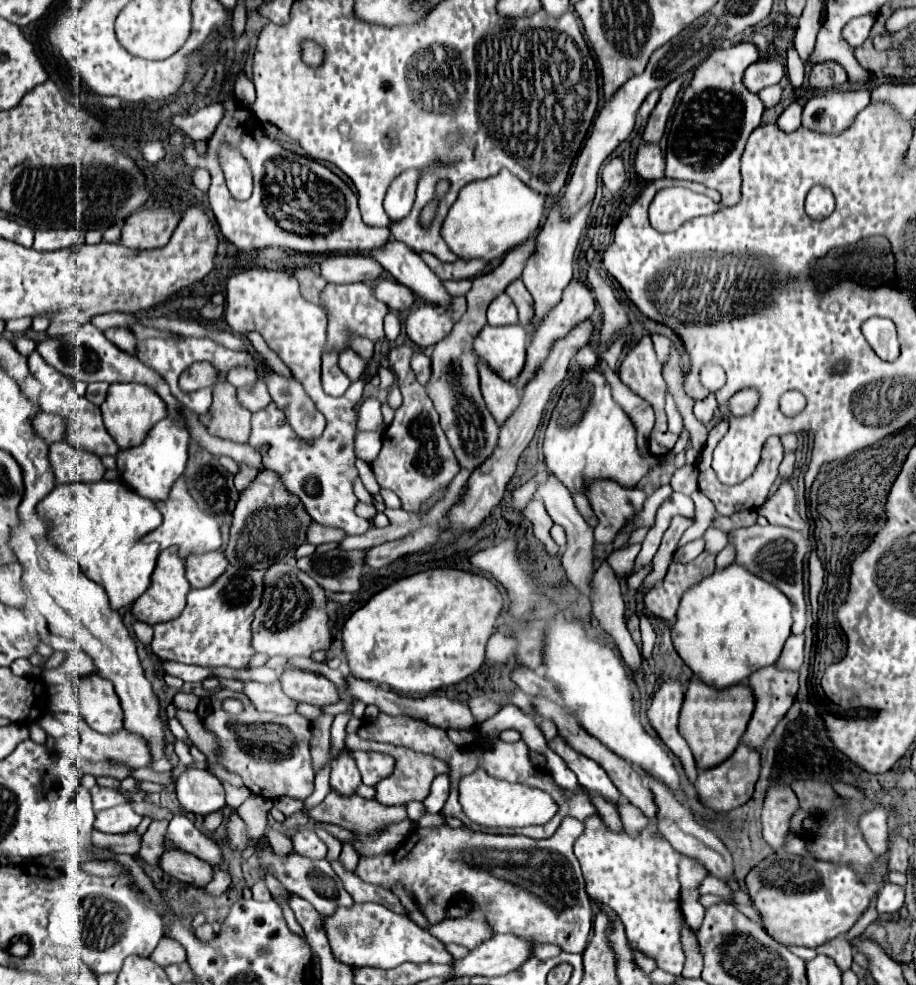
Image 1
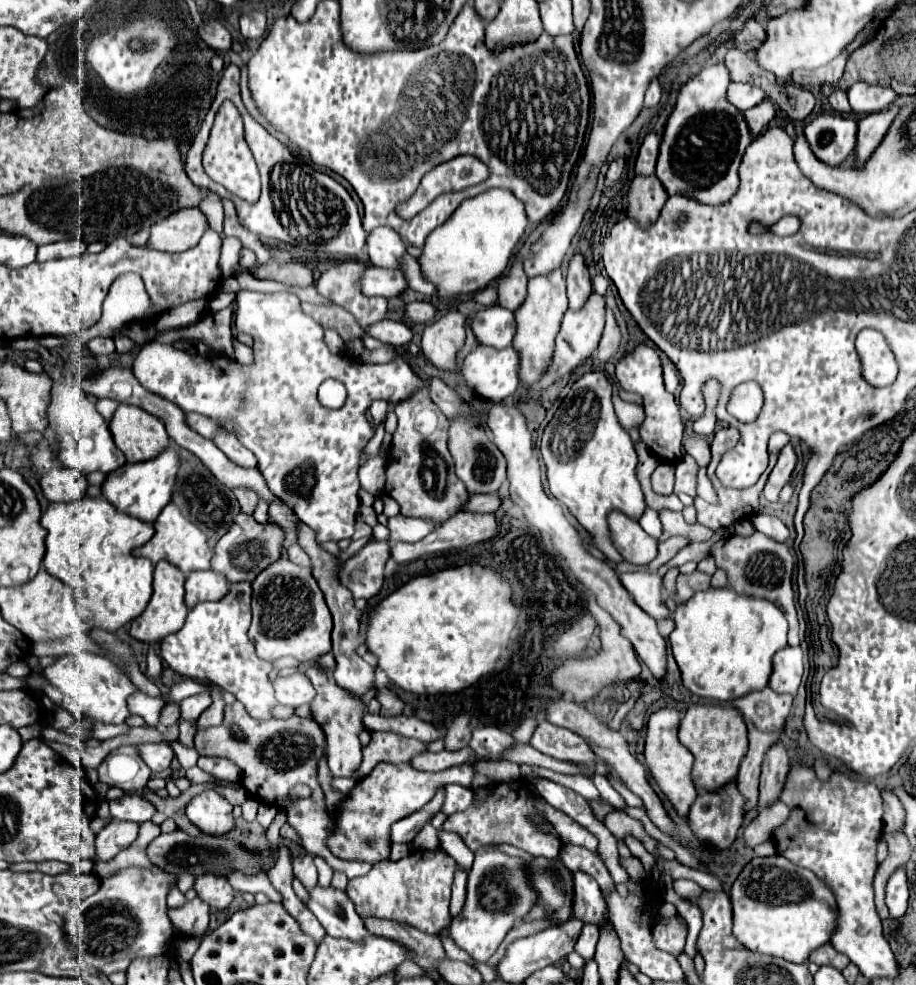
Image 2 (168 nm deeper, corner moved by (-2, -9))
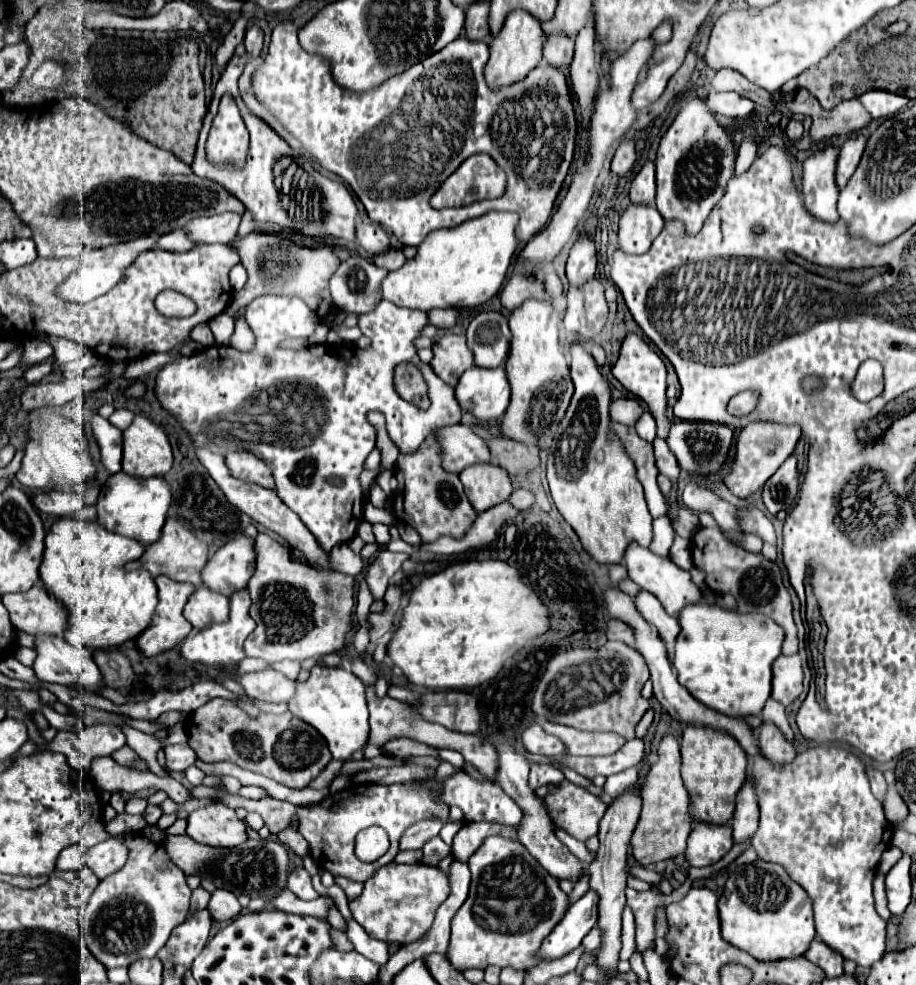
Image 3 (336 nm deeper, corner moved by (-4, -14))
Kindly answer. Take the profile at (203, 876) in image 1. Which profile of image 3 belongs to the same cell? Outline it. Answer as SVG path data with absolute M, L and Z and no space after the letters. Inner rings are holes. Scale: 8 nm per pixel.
M216 890L208 902L208 912L216 922L232 920L242 912L242 906L238 904L238 898L228 890Z

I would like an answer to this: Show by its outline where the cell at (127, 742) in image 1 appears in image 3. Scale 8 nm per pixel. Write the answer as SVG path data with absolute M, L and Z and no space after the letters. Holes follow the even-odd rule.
M188 744L166 746L166 764L172 772L184 772L196 762L196 752Z

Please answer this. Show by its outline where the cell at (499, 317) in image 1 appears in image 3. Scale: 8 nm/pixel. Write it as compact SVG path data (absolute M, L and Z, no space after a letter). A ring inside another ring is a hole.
M482 312L468 326L468 348L474 354L474 364L480 368L502 366L510 350L508 318L500 312Z

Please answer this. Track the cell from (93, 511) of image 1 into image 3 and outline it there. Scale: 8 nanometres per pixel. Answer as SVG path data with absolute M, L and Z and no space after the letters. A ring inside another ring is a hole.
M60 518L46 536L40 582L68 610L64 638L72 646L108 650L140 636L150 626L158 604L158 592L146 570L126 572L124 564L138 560L144 544L106 532L98 522Z

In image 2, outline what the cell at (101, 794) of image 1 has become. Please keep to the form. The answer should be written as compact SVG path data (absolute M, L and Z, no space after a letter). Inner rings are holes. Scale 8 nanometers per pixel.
M126 793L120 799L112 799L112 801L108 801L108 807L110 807L110 815L114 819L126 819L126 821L130 819L136 823L144 823L144 821L152 819L152 815L156 813L154 805L136 793Z

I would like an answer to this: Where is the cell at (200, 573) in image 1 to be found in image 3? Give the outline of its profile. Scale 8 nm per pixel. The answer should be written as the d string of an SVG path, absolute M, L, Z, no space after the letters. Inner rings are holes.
M202 586L192 594L188 604L184 606L184 616L196 630L204 630L210 624L226 622L228 606L230 600L224 594L216 594L206 586Z

